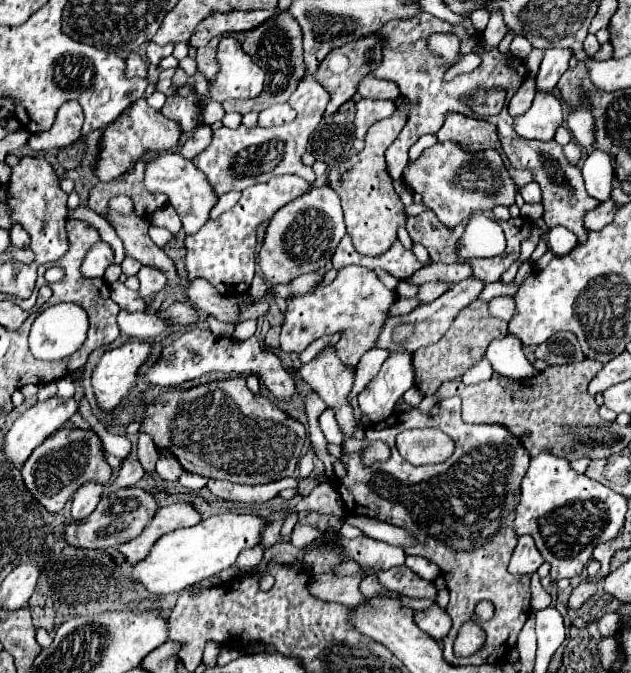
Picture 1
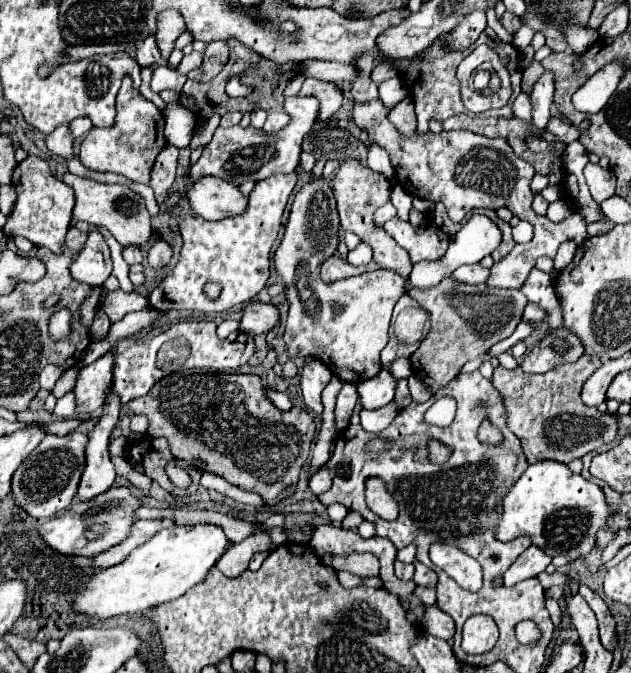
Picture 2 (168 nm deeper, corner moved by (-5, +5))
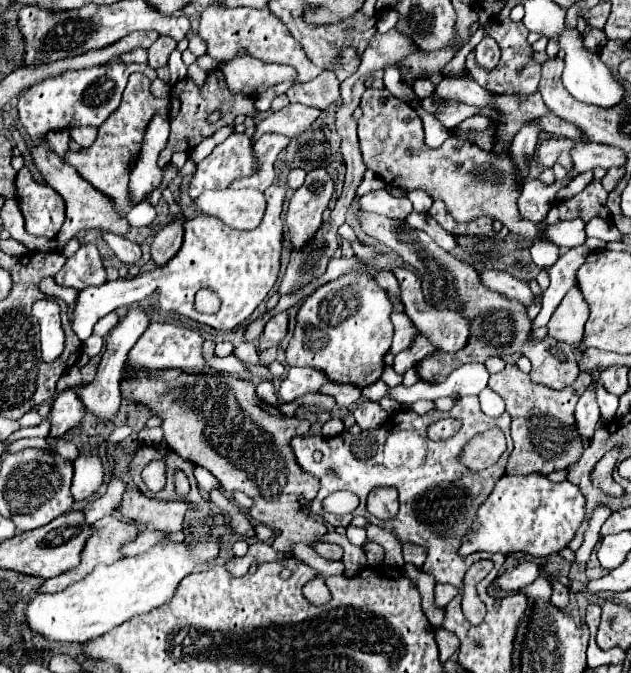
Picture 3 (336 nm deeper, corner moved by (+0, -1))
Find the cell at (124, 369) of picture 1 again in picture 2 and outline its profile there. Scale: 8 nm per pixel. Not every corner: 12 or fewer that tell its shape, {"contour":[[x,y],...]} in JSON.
{"contour":[[113,355],[77,373],[75,413],[99,409],[111,389]]}

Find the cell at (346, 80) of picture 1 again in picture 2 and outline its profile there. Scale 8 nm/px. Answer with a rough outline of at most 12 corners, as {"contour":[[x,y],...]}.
{"contour":[[305,79],[299,95],[319,99],[317,123],[327,121],[341,105],[337,85]]}

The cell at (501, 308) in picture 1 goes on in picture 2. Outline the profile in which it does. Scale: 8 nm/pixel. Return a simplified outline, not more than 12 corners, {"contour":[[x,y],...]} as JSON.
{"contour":[[537,303],[525,307],[523,319],[537,325],[547,321],[549,313]]}

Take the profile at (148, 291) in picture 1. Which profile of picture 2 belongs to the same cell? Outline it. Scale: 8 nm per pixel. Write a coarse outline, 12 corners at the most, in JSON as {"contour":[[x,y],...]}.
{"contour":[[163,239],[151,245],[147,253],[155,271],[171,261],[173,247]]}

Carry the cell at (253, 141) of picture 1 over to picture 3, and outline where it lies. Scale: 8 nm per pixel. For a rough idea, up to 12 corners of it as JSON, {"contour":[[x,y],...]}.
{"contour":[[230,135],[196,165],[188,195],[258,171],[248,135]]}

